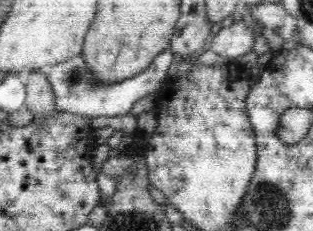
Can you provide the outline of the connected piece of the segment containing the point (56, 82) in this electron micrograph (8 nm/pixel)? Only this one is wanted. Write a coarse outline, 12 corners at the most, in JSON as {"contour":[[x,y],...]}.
{"contour":[[166,48],[144,71],[92,81],[82,53],[46,68],[57,111],[93,119],[128,114],[164,87]]}

